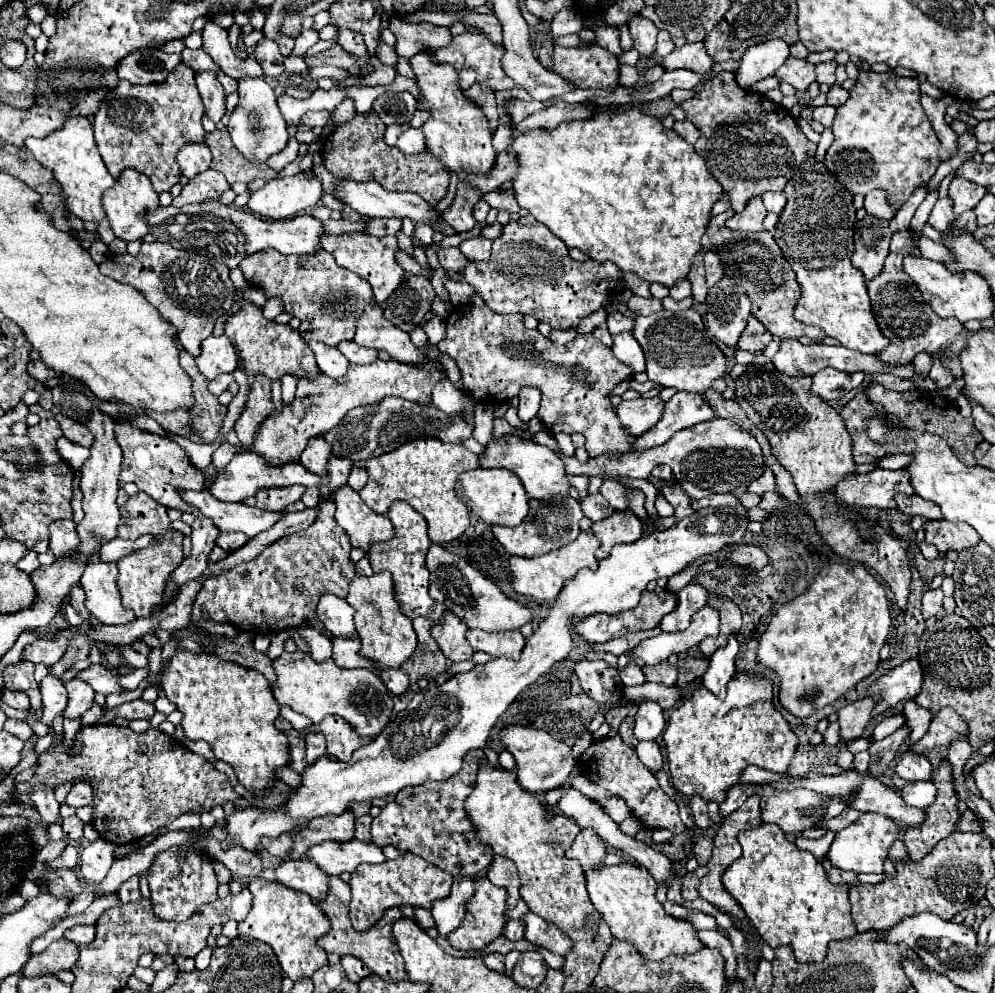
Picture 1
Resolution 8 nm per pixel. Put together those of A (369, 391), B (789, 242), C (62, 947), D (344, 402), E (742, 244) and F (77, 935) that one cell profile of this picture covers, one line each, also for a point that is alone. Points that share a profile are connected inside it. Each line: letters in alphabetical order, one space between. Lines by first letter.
A D
B
C
E
F

